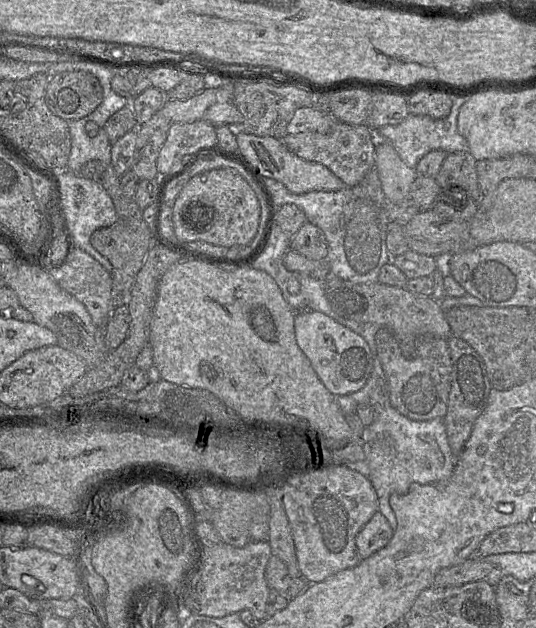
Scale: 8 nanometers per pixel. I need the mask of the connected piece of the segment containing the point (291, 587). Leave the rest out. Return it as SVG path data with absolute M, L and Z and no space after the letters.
M272 555L268 561L265 578L271 590L276 590L289 600L300 595L310 584L305 578L290 575L284 561Z

